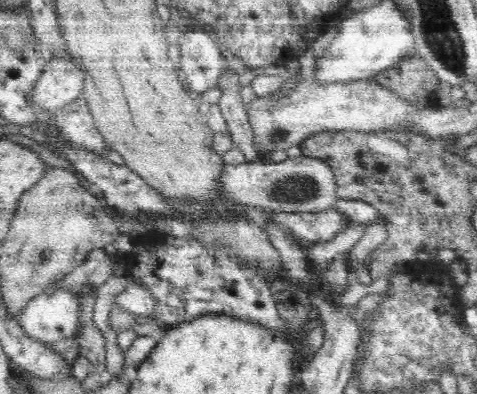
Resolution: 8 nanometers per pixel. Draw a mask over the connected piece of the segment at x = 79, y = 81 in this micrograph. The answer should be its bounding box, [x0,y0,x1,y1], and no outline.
[29,55,84,112]

